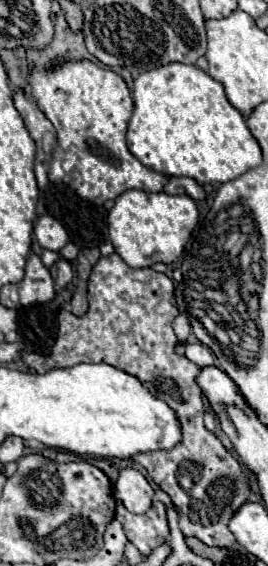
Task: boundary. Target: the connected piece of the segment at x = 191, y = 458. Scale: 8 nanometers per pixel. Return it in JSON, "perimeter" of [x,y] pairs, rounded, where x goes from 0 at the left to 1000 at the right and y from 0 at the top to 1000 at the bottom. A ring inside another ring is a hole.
{"perimeter":[[[414,447],[407,454],[377,454],[347,468],[347,479],[332,489],[332,518],[325,518],[332,546],[325,546],[325,553],[310,560],[280,560],[272,553],[220,553],[220,560],[213,560],[220,564],[220,588],[213,588],[213,602],[205,602],[190,624],[146,627],[146,624],[78,620],[78,638],[101,648],[123,648],[138,659],[168,659],[168,655],[190,655],[213,648],[272,648],[287,641],[407,641],[407,645],[429,645],[437,652],[459,652],[459,655],[504,663],[549,687],[563,687],[586,701],[623,708],[675,744],[683,779],[631,797],[534,800],[534,804],[511,804],[496,811],[549,829],[563,846],[616,871],[631,871],[646,896],[668,903],[668,913],[675,913],[668,935],[690,949],[735,949],[780,966],[847,966],[854,970],[862,963],[877,963],[877,949],[847,935],[847,924],[854,924],[862,910],[929,882],[929,871],[937,871],[929,846],[914,843],[884,811],[862,807],[854,797],[825,786],[825,779],[795,765],[780,765],[757,751],[757,694],[750,694],[743,680],[728,677],[743,648],[728,641],[713,641],[698,631],[660,627],[660,617],[653,617],[660,595],[638,581],[638,571],[668,557],[668,549],[631,532],[623,514],[646,514],[646,496],[623,486],[586,482],[556,472],[549,475],[489,475],[481,468],[466,468],[466,461],[437,447]],[[720,903],[743,910],[743,924],[757,928],[757,935],[713,935]]]}

